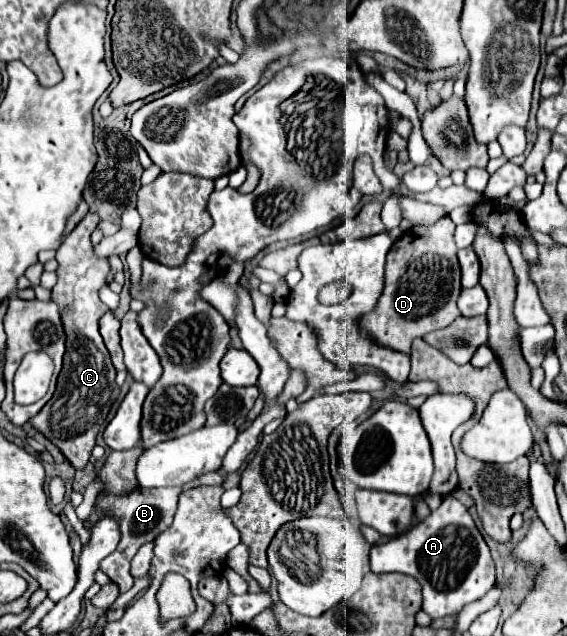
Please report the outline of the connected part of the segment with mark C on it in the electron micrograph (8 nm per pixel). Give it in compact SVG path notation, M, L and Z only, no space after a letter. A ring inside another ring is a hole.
M87 214L57 248L57 284L51 290L51 300L61 308L61 322L67 338L65 356L51 400L31 420L31 424L45 438L61 448L73 468L85 468L89 462L97 432L105 424L109 408L119 396L119 386L115 384L115 368L99 334L99 318L109 310L99 300L99 288L107 284L105 278L109 274L109 262L97 260L93 256L91 232L97 228L97 224L97 214Z

